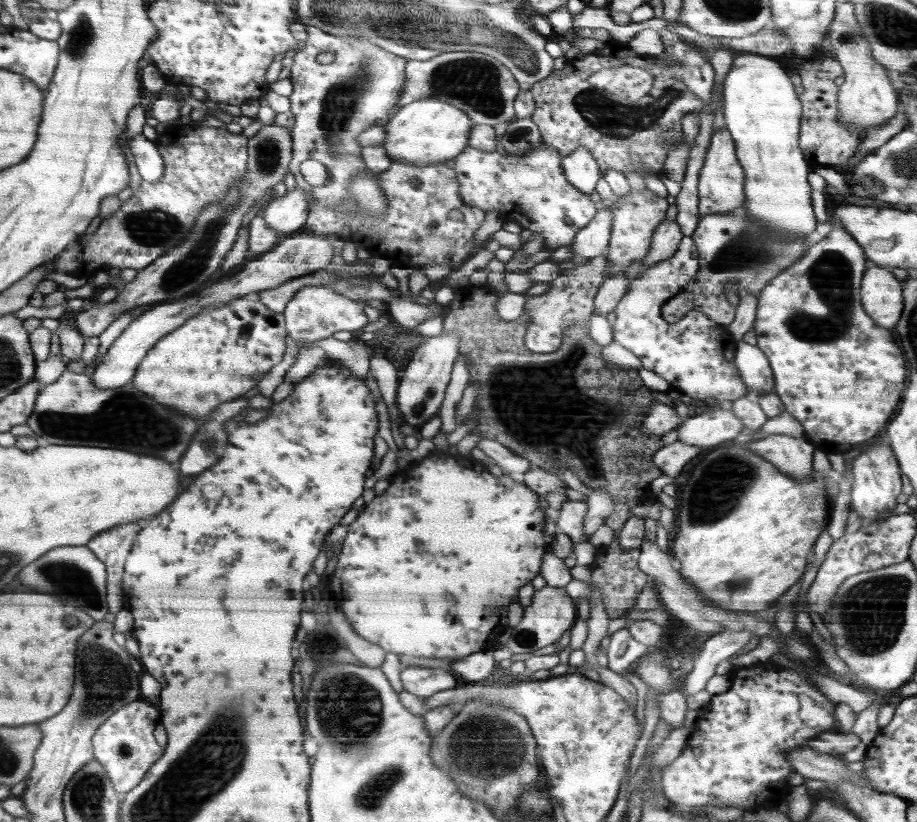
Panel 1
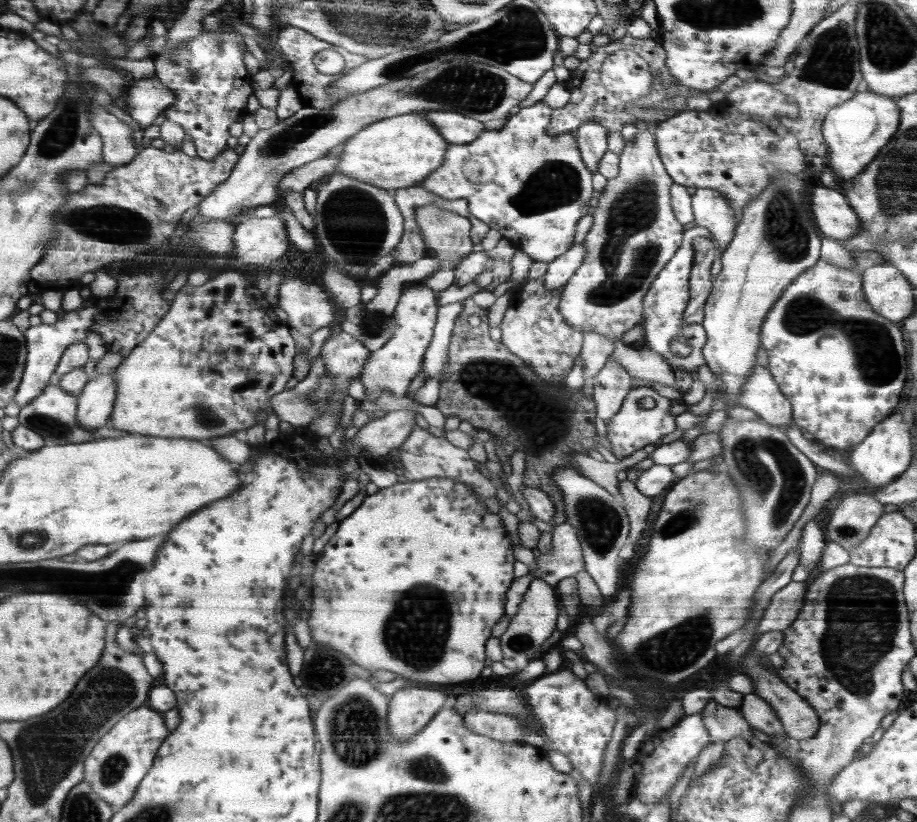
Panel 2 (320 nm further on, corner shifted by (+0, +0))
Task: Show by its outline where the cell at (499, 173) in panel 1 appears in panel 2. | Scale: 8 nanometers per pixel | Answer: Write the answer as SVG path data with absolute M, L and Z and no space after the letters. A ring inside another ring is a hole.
M542 101L536 102L514 111L503 129L485 130L472 143L450 144L443 166L432 172L422 186L448 200L468 200L467 208L472 216L498 230L516 251L526 252L534 261L549 263L558 259L574 242L576 222L588 214L588 202L594 190L592 172L583 162L579 142L573 133L552 137L548 132L551 117L552 108Z

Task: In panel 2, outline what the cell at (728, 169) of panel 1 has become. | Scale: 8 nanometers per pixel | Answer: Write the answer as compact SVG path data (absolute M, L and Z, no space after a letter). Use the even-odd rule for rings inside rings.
M700 188L691 196L694 224L707 228L712 238L727 248L735 237L739 218L734 205L722 192L713 188Z

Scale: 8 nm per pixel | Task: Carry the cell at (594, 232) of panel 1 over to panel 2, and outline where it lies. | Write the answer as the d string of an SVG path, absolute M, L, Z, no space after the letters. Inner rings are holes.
M576 244L576 247L568 249L568 252L564 252L558 259L551 260L543 276L544 288L552 290L563 287L582 264L585 256L584 244Z

